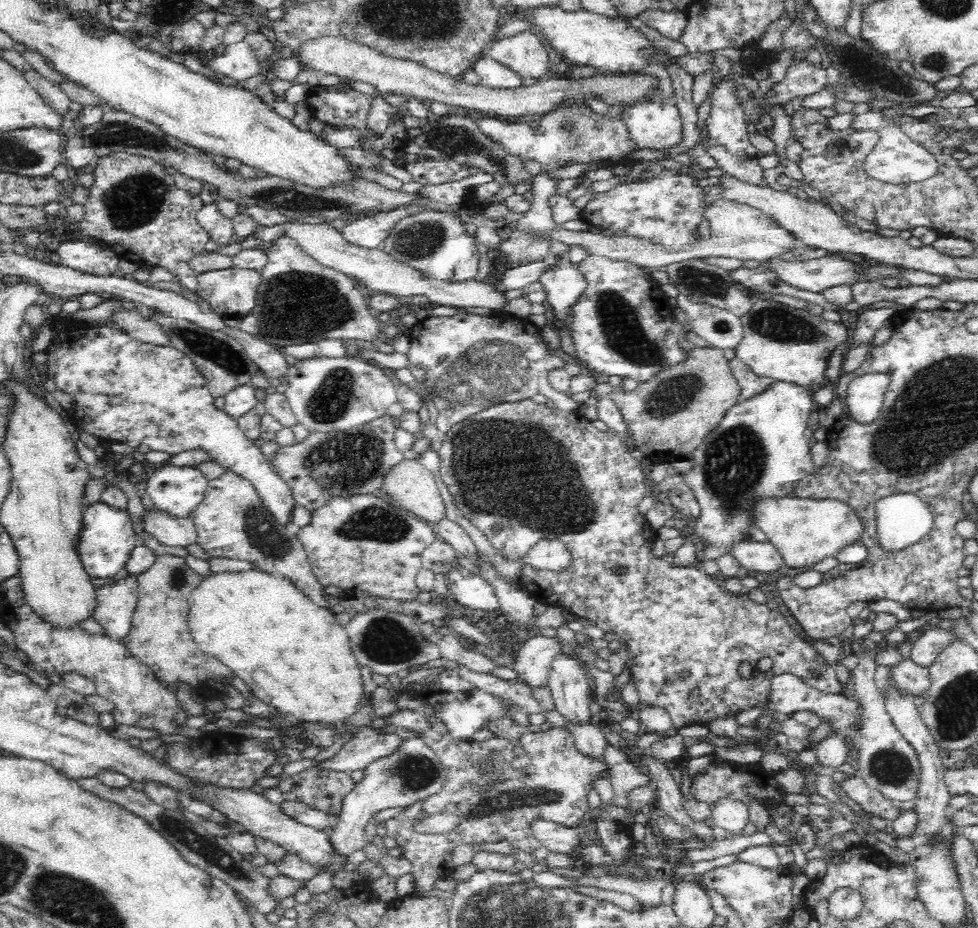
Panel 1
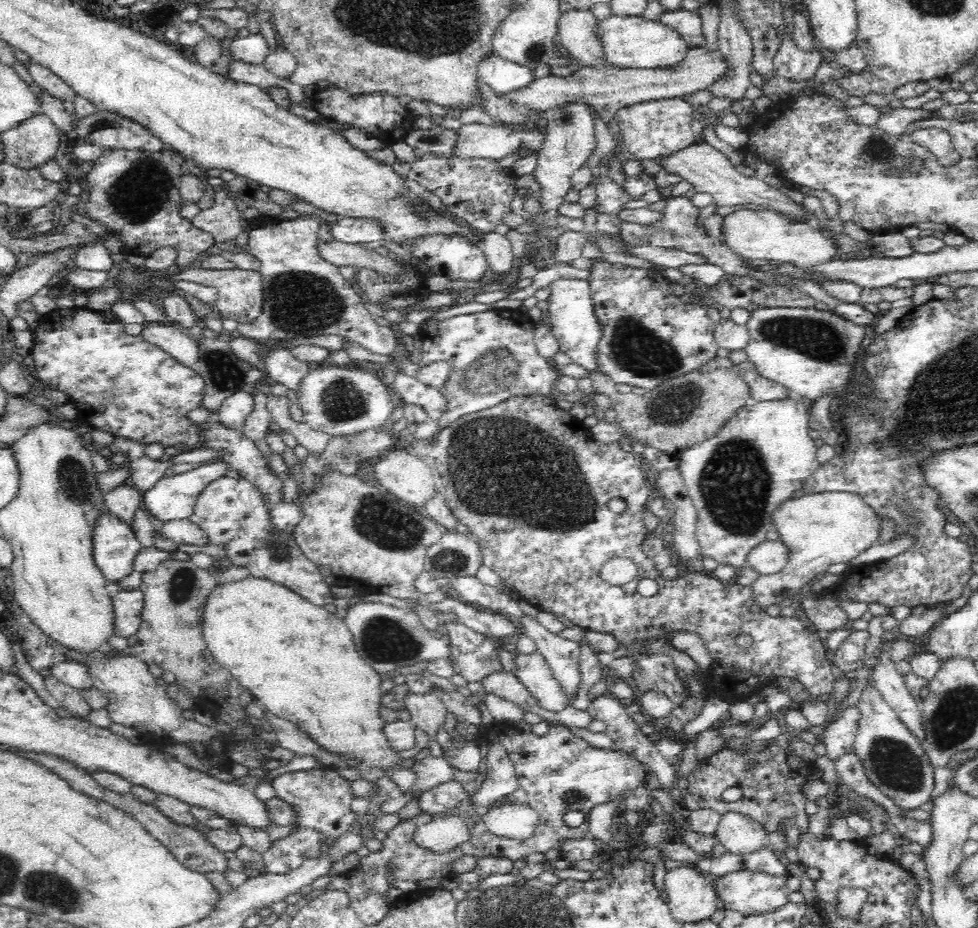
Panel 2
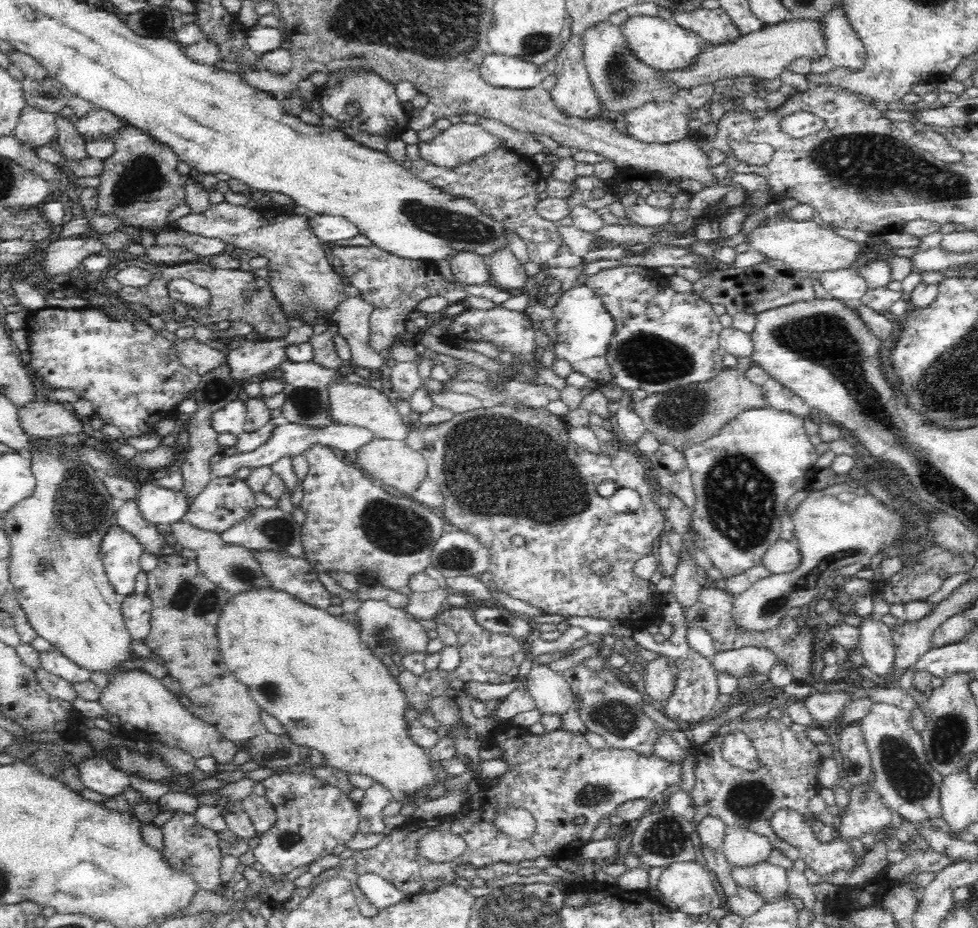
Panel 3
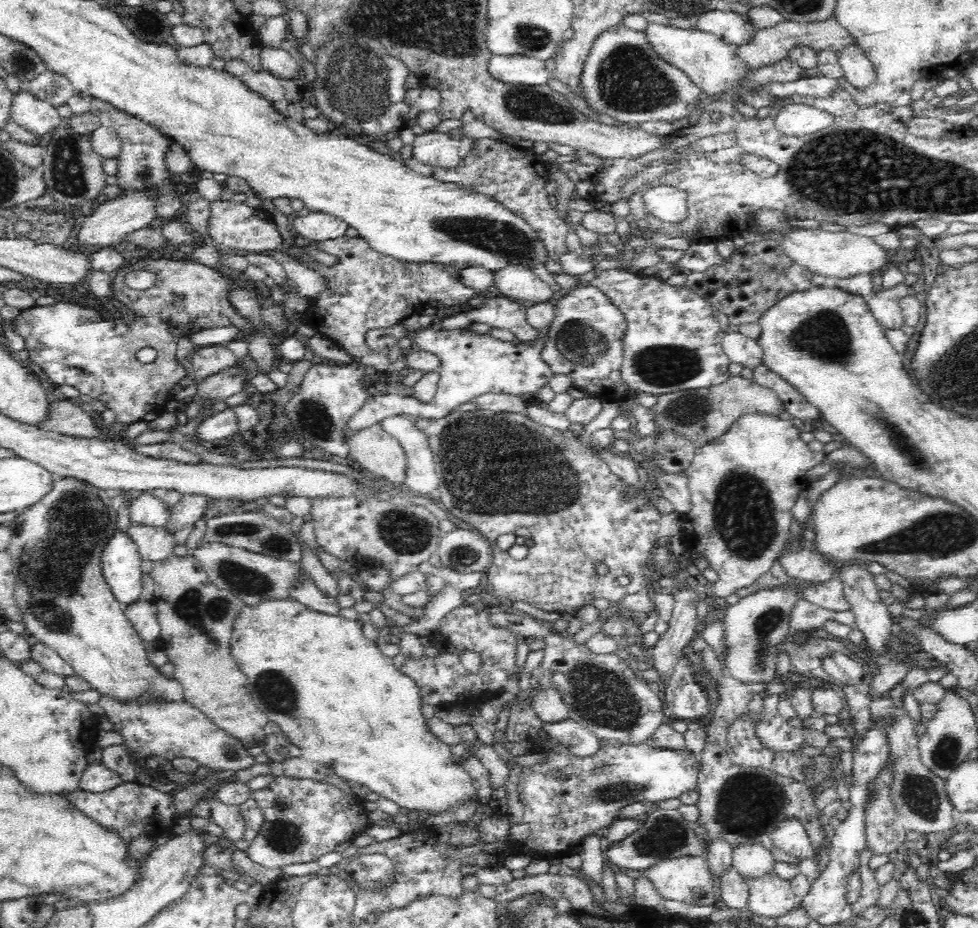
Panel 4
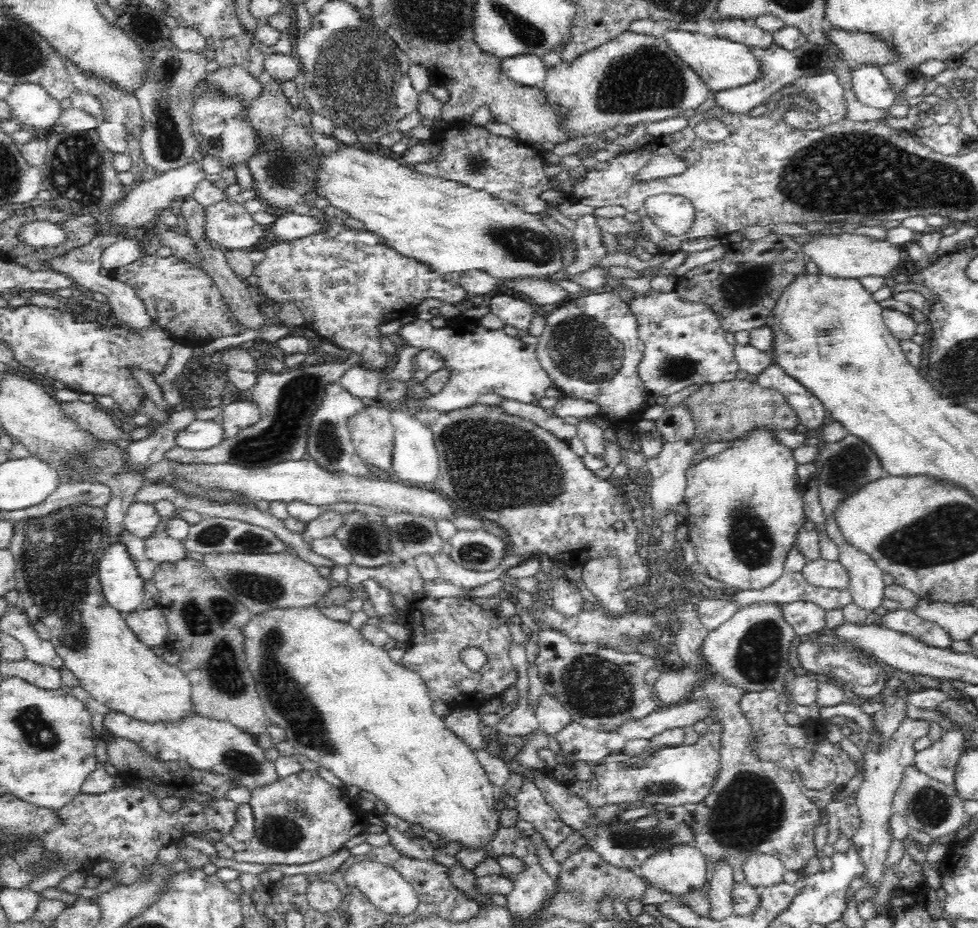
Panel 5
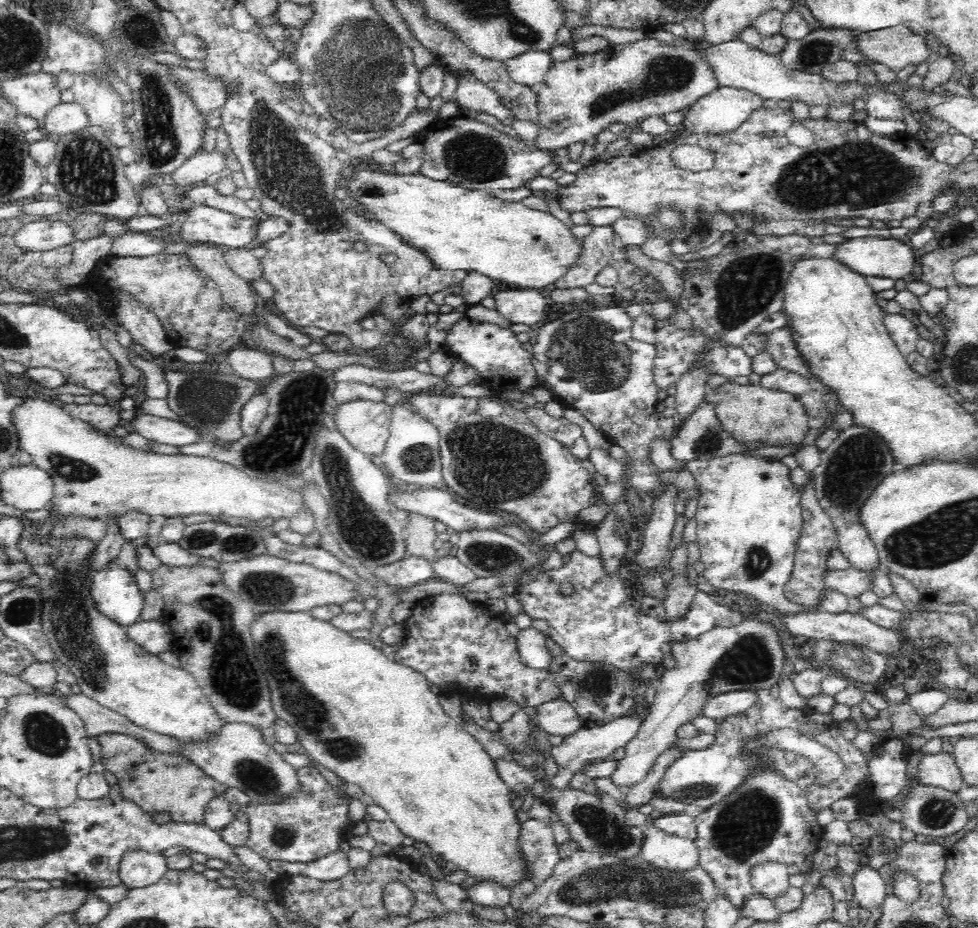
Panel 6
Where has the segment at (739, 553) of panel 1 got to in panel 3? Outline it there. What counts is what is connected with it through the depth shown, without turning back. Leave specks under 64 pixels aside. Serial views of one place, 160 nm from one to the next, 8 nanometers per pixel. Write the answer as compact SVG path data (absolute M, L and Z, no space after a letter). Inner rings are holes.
M780 538L764 551L760 562L770 574L792 572L800 562L797 544L794 540Z

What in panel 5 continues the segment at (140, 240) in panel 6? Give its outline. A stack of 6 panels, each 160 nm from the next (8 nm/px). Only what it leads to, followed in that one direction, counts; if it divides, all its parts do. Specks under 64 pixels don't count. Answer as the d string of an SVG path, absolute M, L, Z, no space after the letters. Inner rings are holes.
M118 238L114 244L110 244L101 255L101 267L103 273L110 275L132 262L136 262L144 254L144 245L139 245L135 239Z

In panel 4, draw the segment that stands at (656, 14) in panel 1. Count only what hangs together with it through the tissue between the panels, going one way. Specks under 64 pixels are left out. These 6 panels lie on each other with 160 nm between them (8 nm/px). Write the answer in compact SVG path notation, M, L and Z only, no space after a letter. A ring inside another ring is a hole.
M718 9L706 11L692 19L693 28L714 34L720 41L728 45L742 45L752 40L756 28L733 10L723 12Z

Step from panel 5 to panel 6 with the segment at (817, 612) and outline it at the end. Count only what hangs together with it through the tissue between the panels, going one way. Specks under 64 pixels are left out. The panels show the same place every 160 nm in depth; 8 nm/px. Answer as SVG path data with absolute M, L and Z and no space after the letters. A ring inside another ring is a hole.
M727 454L723 457L688 462L688 470L698 488L696 532L702 572L700 575L716 589L742 592L750 596L750 604L774 611L779 617L796 612L819 612L821 605L797 605L784 595L784 586L793 571L796 543L803 524L802 490L790 480L790 468L778 459L756 458L750 454Z

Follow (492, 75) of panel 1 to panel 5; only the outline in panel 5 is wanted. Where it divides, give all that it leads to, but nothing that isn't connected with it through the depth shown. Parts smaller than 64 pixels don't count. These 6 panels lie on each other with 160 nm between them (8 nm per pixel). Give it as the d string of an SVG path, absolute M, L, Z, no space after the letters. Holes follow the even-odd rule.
M519 54L501 59L502 72L518 84L544 88L548 72L543 57L537 54Z

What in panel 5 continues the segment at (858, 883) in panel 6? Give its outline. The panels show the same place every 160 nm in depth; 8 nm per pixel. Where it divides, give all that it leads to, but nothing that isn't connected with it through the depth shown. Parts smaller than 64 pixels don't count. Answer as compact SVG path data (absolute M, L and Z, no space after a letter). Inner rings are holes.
M910 717L901 723L896 733L889 742L878 752L872 753L866 750L864 756L864 780L856 792L856 806L860 812L860 827L852 836L852 842L859 851L861 860L867 869L858 878L863 878L864 886L878 886L885 870L884 862L892 846L892 830L890 830L893 810L893 797L901 784L903 772L910 764L914 765L915 740L926 736L934 722L912 720Z

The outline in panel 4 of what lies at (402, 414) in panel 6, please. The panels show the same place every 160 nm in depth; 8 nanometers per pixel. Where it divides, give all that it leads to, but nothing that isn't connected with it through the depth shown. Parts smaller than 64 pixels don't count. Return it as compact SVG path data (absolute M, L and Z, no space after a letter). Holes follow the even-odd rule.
M392 415L381 418L377 425L390 436L400 441L400 444L408 453L408 466L412 466L407 470L407 478L404 489L412 494L427 495L430 498L437 498L439 488L439 476L435 469L433 456L428 446L427 439L424 434L415 427L415 420L404 415Z

